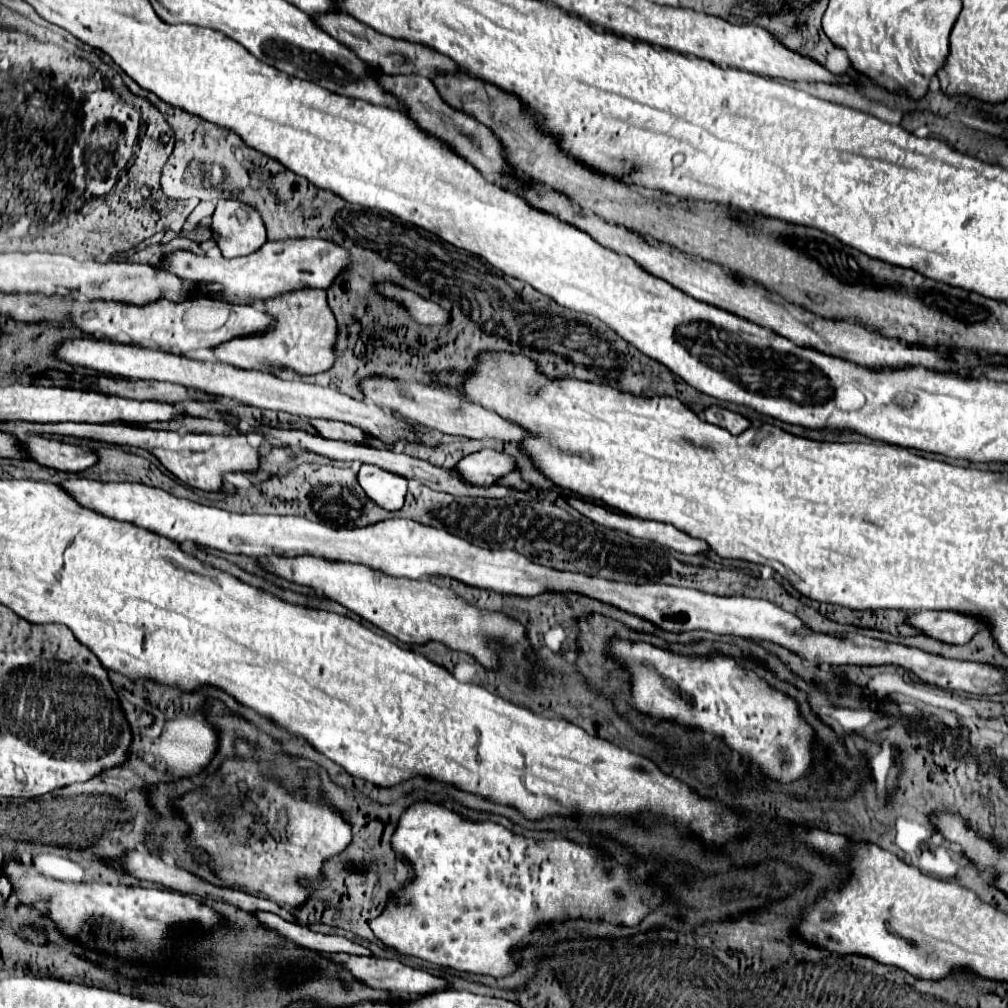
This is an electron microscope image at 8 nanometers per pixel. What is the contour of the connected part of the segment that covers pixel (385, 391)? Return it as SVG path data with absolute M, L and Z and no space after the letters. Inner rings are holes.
M370 377L362 381L362 391L366 395L366 403L374 403L382 407L384 411L396 411L402 417L410 419L412 423L438 429L448 435L462 435L466 439L498 439L502 443L514 443L520 445L526 437L532 433L520 427L518 423L512 423L504 417L500 417L494 411L484 409L482 405L468 403L466 399L458 397L456 393L446 393L434 387L426 387L424 383L402 383L394 379L382 379L382 377Z

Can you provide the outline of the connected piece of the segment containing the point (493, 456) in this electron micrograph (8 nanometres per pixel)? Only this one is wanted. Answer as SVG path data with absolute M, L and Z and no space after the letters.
M492 449L468 455L456 467L456 471L472 485L492 485L516 469L518 465L512 455L496 453Z

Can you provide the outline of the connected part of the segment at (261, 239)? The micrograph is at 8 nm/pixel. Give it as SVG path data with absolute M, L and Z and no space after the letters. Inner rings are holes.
M222 199L212 215L212 231L226 237L218 247L224 257L242 257L266 243L266 229L256 209L242 201Z

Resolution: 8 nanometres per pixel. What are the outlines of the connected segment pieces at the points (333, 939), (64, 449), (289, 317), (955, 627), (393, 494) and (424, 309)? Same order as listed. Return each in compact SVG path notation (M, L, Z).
M254 913L262 923L266 923L270 929L276 929L280 935L308 947L320 953L352 953L352 955L374 955L368 947L362 947L358 943L352 943L346 937L336 935L322 935L316 931L310 931L308 927L300 927L296 923L288 923L282 917L274 913Z
M32 435L24 447L30 451L36 463L54 467L58 471L86 471L92 465L98 463L98 455L94 449L84 449L80 445L70 445L70 443L60 443L54 439L46 439L40 435Z
M294 291L294 295L278 295L274 297L274 307L266 307L274 319L278 319L278 331L274 335L266 335L266 339L234 339L234 343L222 343L218 351L214 351L214 359L224 365L240 367L240 369L256 369L262 373L272 373L272 369L292 369L296 375L316 375L334 367L336 363L336 319L328 307L326 291Z
M922 609L908 613L904 623L912 627L916 633L948 645L968 643L974 637L976 629L982 627L982 621L970 619L968 615L956 615L950 611L922 611Z
M362 465L358 481L364 487L364 493L380 507L396 511L404 505L404 497L408 493L408 479L384 471L376 465Z
M380 283L378 285L378 293L390 301L400 303L410 317L418 323L418 325L446 325L450 321L450 315L446 309L442 309L438 303L428 301L404 287L396 287L394 283Z

